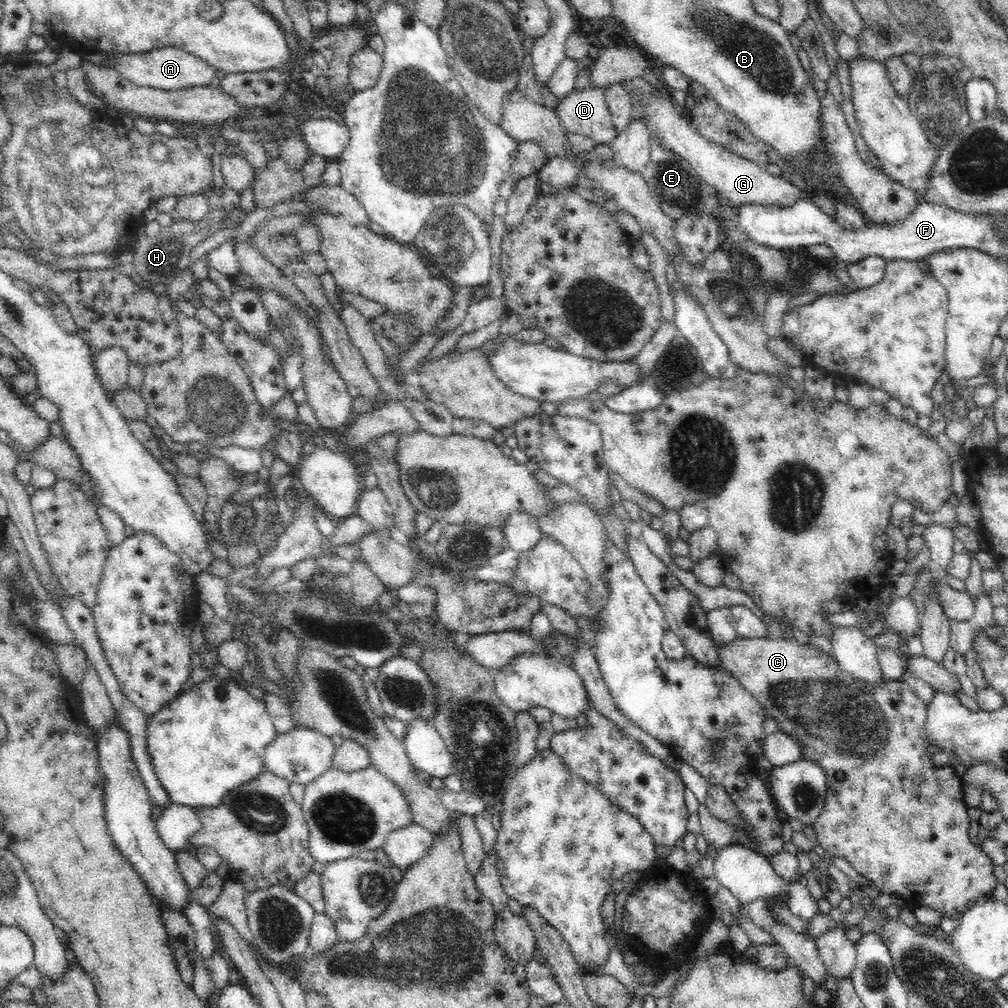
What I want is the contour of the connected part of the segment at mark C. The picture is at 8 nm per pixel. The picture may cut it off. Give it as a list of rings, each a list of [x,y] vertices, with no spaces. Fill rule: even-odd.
[[[780,636],[768,638],[737,638],[729,643],[721,643],[719,660],[721,666],[728,671],[744,689],[748,691],[760,705],[764,706],[771,716],[777,722],[778,730],[796,738],[796,742],[802,747],[802,758],[815,759],[827,771],[827,799],[818,814],[815,823],[812,824],[816,834],[819,848],[832,858],[839,856],[845,858],[856,870],[872,881],[872,885],[878,888],[880,894],[895,894],[899,898],[902,906],[914,910],[916,907],[930,907],[954,919],[960,919],[966,908],[976,901],[984,899],[988,894],[992,895],[998,879],[994,874],[994,863],[992,859],[977,844],[970,841],[968,837],[968,828],[970,828],[969,807],[963,799],[963,782],[956,775],[952,765],[936,767],[932,763],[932,754],[939,752],[927,742],[923,736],[921,740],[921,730],[926,722],[927,704],[909,687],[906,682],[886,680],[880,685],[866,685],[863,681],[858,681],[851,674],[845,673],[837,662],[828,657],[824,651],[811,644],[801,644],[795,638],[785,639]]]

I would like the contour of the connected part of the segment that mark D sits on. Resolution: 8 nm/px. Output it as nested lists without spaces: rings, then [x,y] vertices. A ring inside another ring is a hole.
[[[604,89],[573,90],[560,99],[555,109],[566,132],[590,137],[598,145],[608,145],[616,136],[616,127],[609,114]]]

